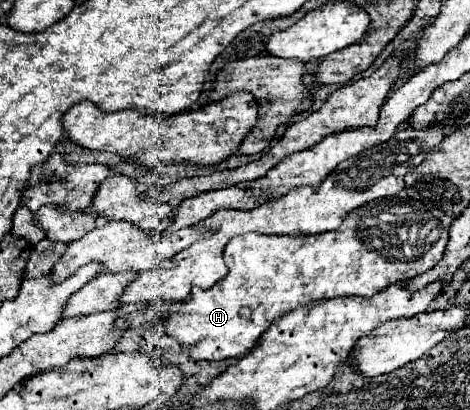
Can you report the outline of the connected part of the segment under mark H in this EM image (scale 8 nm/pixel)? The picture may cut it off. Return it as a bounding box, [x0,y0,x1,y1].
[163,197,453,361]

